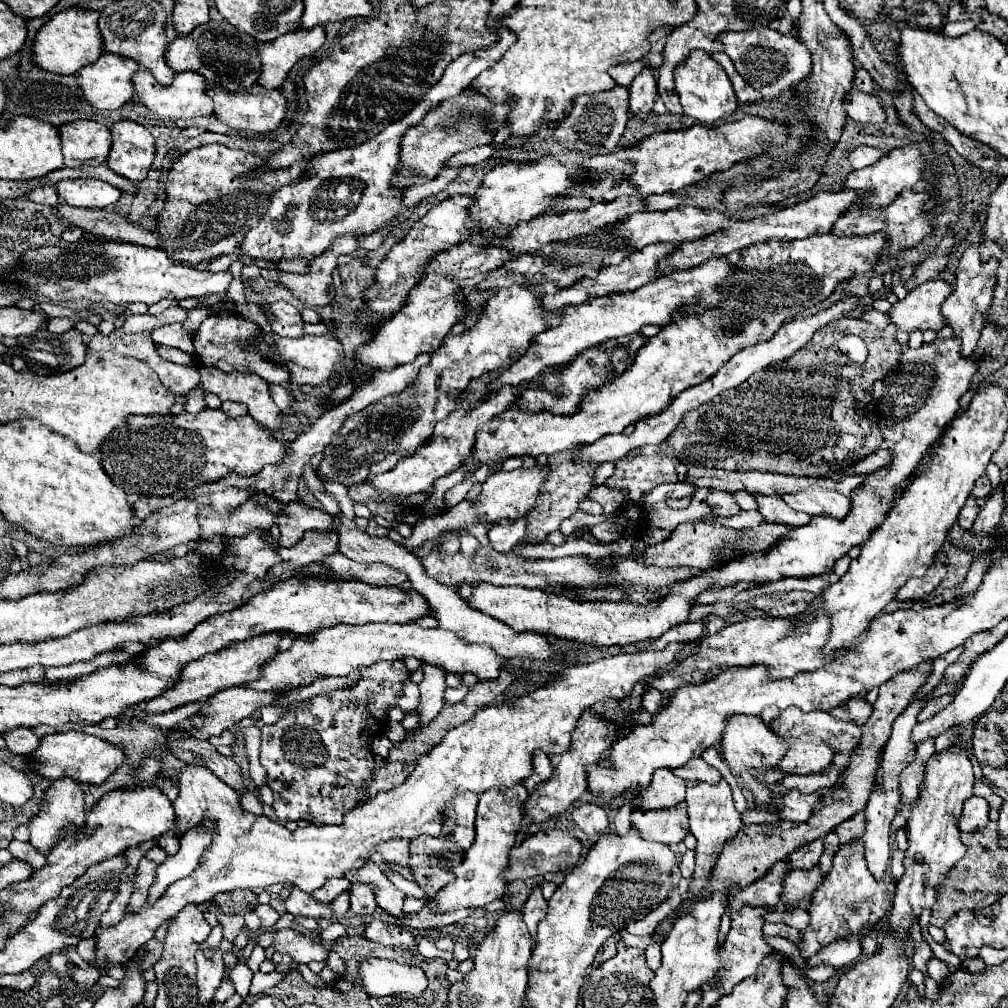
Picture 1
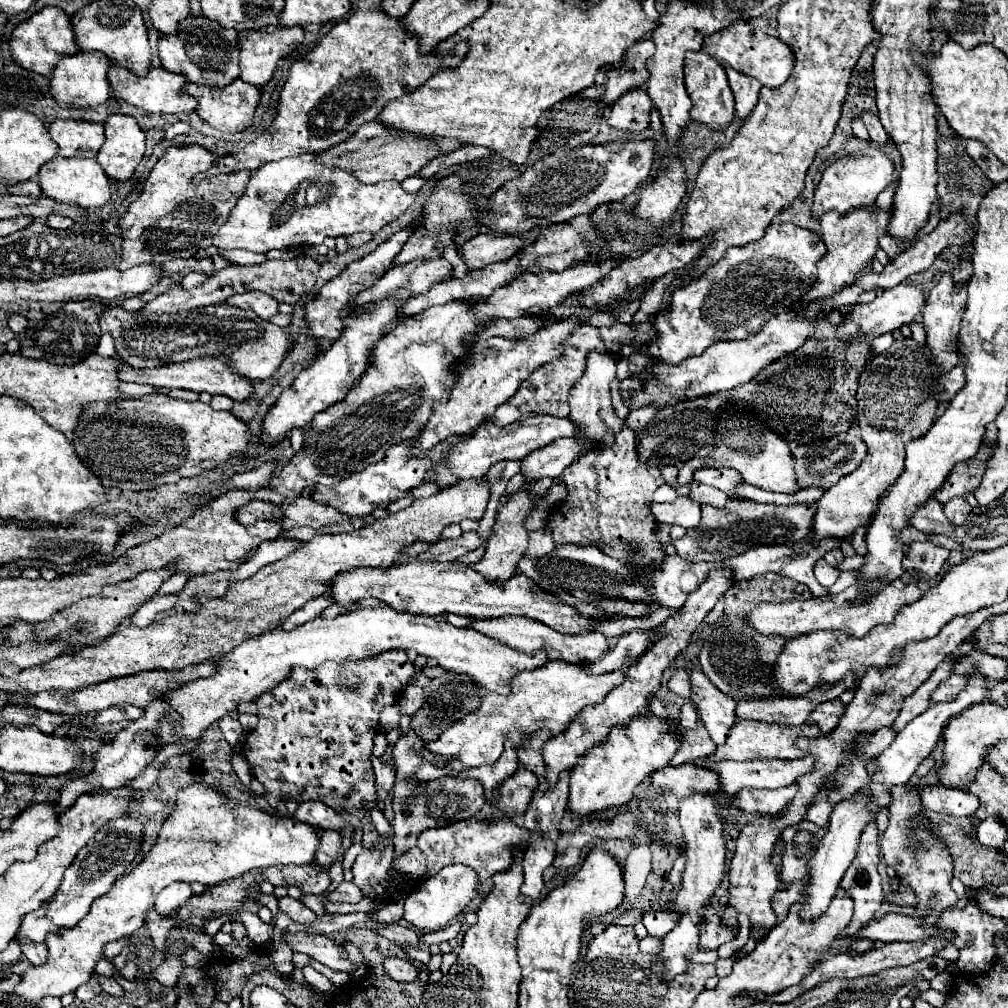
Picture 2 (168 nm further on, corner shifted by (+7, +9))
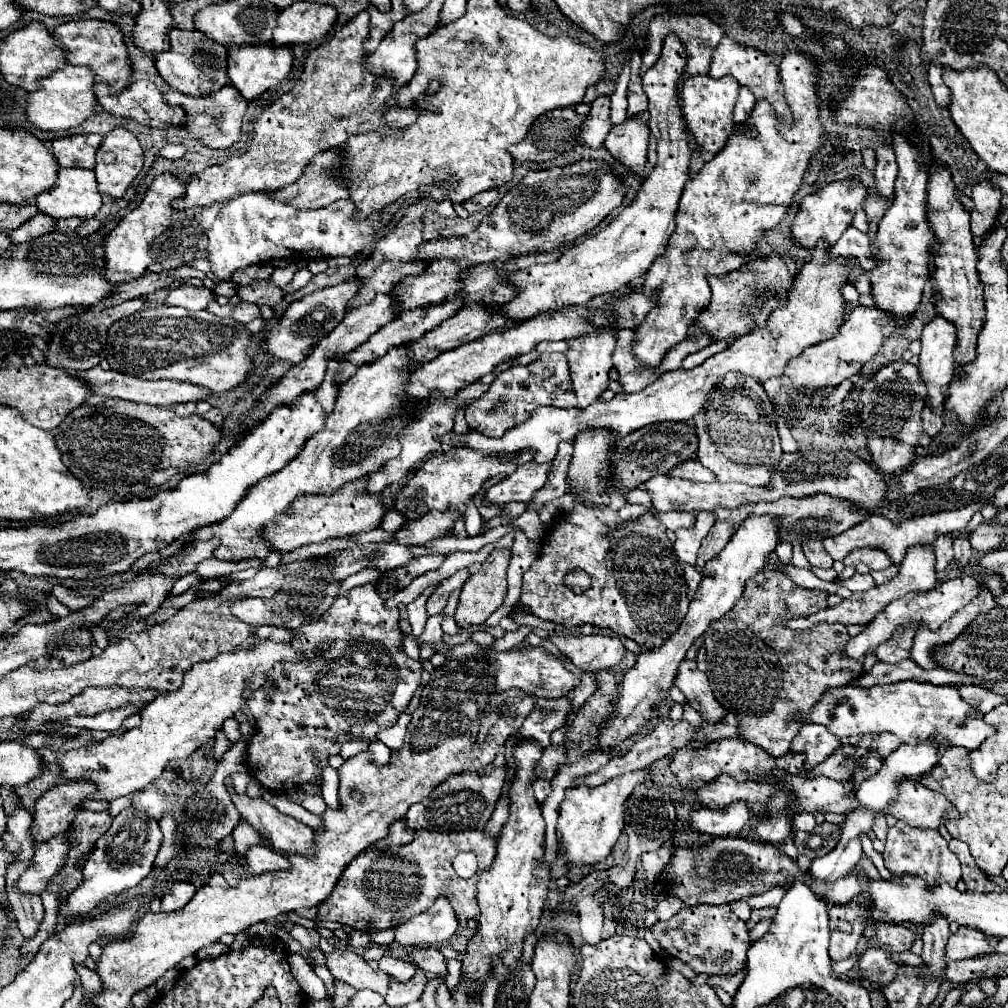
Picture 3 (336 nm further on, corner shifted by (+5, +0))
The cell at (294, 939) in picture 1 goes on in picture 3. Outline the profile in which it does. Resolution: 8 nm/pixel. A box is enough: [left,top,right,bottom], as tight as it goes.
[326,949,394,997]

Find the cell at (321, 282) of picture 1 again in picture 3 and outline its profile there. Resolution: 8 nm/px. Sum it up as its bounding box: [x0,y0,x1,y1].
[238,281,284,307]

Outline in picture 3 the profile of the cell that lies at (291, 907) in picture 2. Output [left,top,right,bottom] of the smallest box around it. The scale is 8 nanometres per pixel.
[290,925,320,949]

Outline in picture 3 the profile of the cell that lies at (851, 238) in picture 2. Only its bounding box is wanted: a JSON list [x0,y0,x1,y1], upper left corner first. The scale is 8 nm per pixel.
[442,241,854,463]

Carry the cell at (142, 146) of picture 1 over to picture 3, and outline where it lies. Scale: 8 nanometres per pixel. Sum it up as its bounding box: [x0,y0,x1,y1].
[96,127,144,199]

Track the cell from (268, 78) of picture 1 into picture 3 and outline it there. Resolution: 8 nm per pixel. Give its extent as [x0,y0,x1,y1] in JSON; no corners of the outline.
[228,43,294,101]

